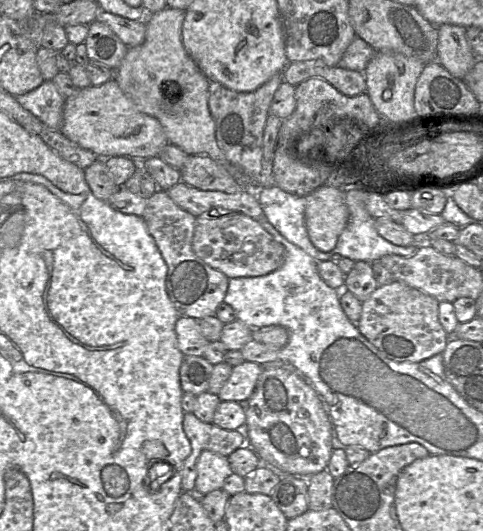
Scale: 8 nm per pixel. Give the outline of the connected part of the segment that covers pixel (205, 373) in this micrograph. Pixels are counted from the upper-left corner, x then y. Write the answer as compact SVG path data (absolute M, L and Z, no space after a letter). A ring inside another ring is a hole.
M184 355L179 369L180 385L183 392L195 395L207 392L213 371L213 364L203 356Z

